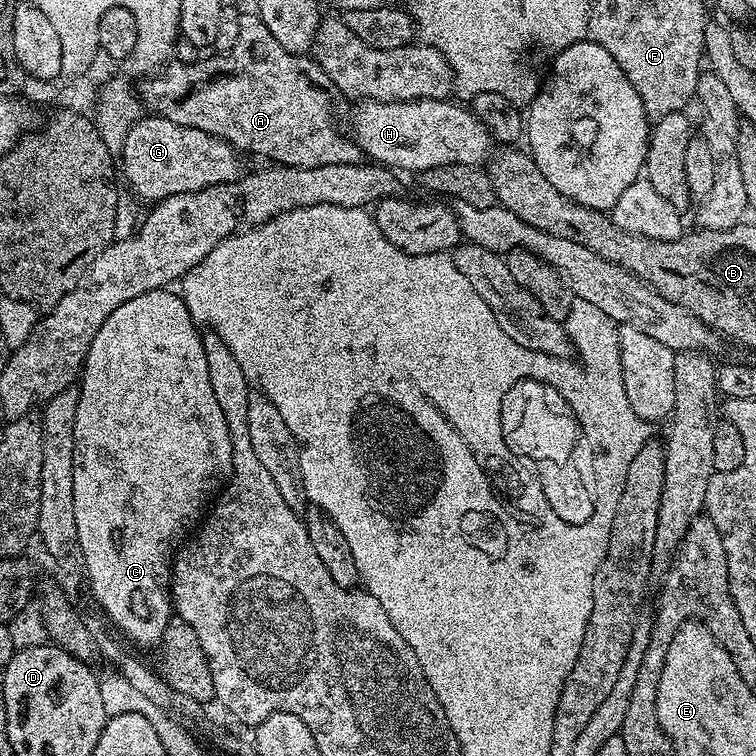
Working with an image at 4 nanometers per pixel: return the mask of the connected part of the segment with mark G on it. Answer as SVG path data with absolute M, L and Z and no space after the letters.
M155 114L148 115L137 120L126 134L122 151L122 176L128 179L138 199L147 202L165 200L174 194L197 192L206 186L225 184L241 175L241 157L237 149L225 140L206 134L206 130L191 128L179 119L167 120Z

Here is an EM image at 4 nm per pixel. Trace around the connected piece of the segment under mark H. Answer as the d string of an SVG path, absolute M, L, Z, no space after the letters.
M451 99L443 100L360 100L356 113L352 116L351 139L360 147L361 153L369 161L387 166L401 173L419 174L431 167L447 166L450 163L483 165L489 159L490 137L482 122L471 114L463 116L459 103L451 104Z

